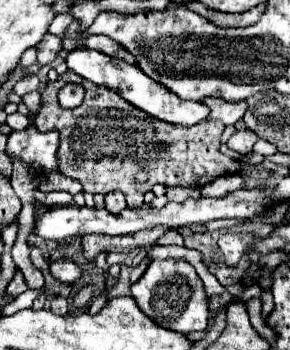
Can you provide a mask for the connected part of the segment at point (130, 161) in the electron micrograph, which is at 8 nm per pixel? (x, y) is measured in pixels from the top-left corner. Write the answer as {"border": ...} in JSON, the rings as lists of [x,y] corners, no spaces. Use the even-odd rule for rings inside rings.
{"border":[[[66,72],[56,82],[48,82],[34,126],[42,132],[60,132],[60,174],[78,180],[84,186],[84,192],[90,194],[120,190],[130,208],[140,208],[144,194],[150,192],[154,184],[202,188],[222,174],[242,174],[244,170],[258,180],[266,180],[270,176],[270,172],[260,166],[242,166],[238,160],[232,160],[220,152],[222,124],[218,120],[202,120],[192,128],[182,128],[150,118],[142,110],[122,100],[114,90],[94,86],[84,78],[78,78],[74,72]],[[64,84],[78,84],[86,92],[84,102],[74,110],[66,110],[58,104],[58,92]],[[136,170],[146,170],[148,182],[138,184],[134,180]]]}

